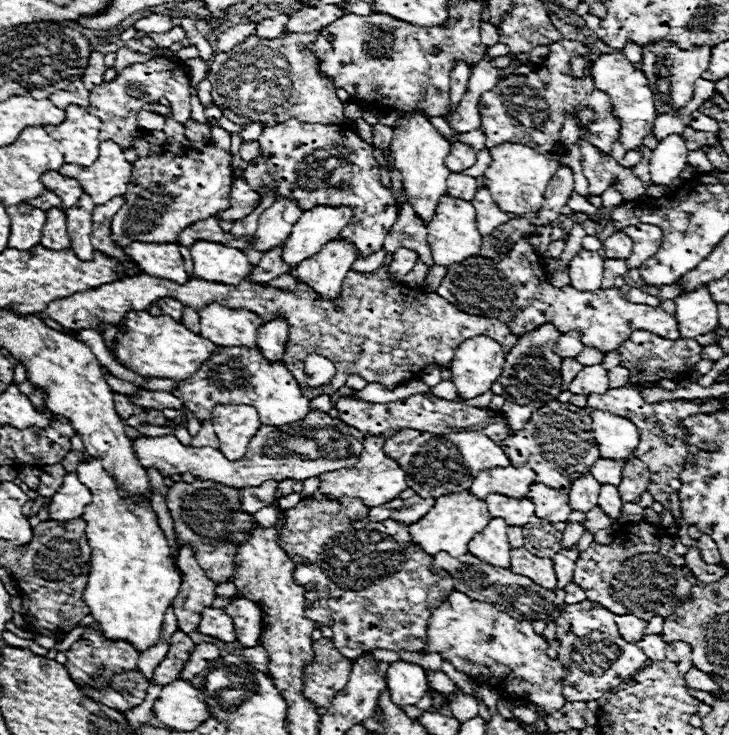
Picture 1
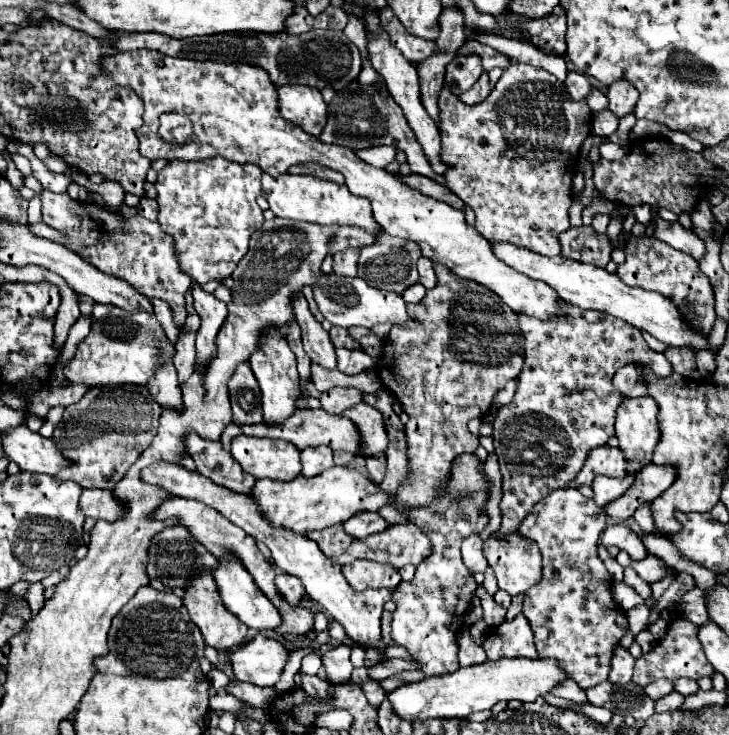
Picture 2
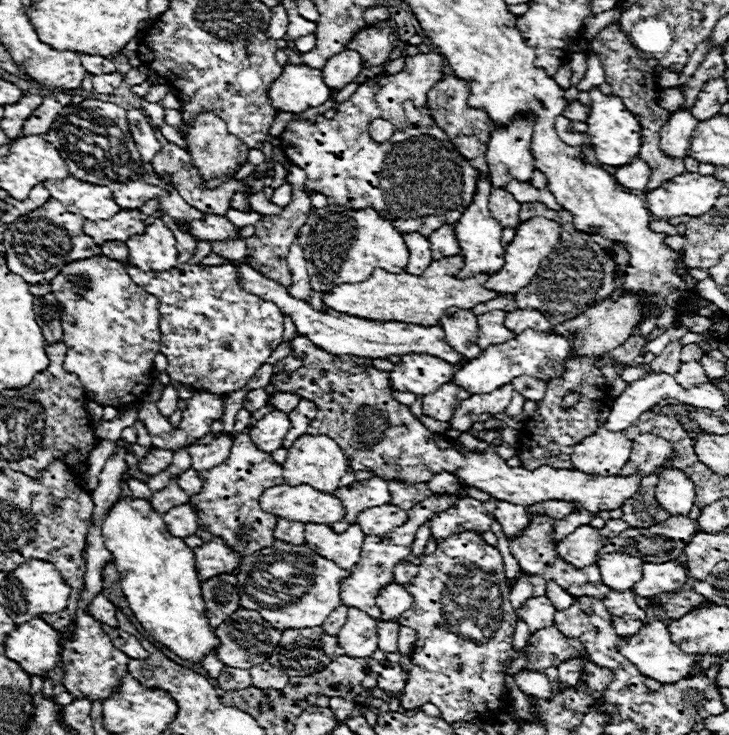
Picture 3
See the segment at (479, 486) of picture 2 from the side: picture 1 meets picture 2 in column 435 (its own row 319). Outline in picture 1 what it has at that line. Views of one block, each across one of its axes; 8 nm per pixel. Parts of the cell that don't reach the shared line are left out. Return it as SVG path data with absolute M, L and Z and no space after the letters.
M518 240L504 260L472 256L464 262L452 264L436 294L444 296L450 304L456 304L462 312L476 312L476 316L496 316L498 320L504 320L516 336L530 332L544 322L554 322L562 332L580 330L582 342L590 348L598 348L600 352L616 350L634 330L656 332L668 340L682 338L672 314L646 304L632 304L620 294L620 288L578 292L572 286L552 286L542 260L526 240Z

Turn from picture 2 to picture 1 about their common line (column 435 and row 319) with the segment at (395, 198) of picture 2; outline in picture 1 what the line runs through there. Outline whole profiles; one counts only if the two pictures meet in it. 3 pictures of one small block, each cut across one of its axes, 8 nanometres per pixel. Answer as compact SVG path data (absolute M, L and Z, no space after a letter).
M206 304L198 310L200 336L220 346L256 346L256 334L262 318L248 310L226 308L222 304Z

